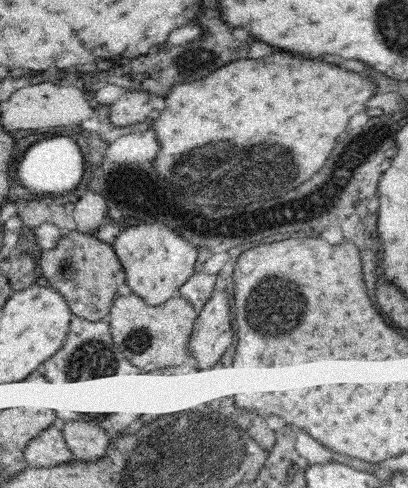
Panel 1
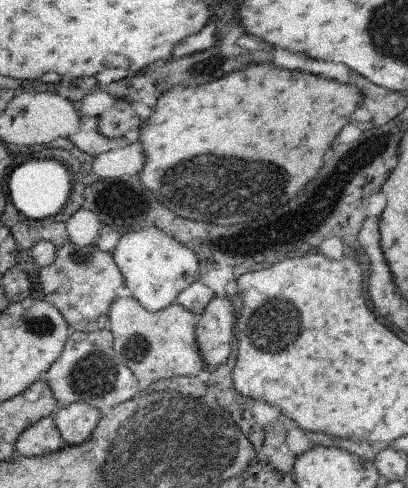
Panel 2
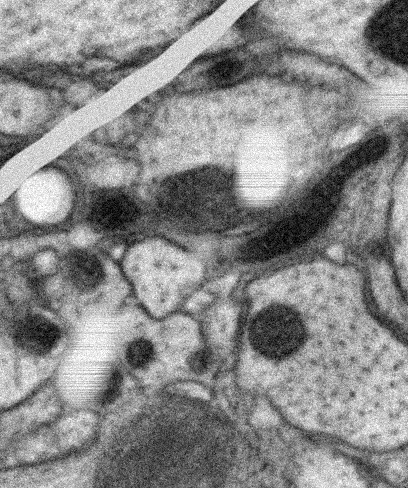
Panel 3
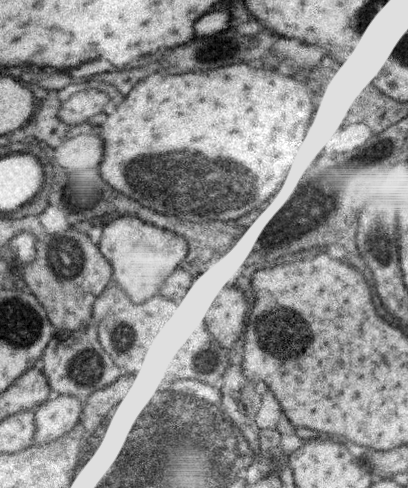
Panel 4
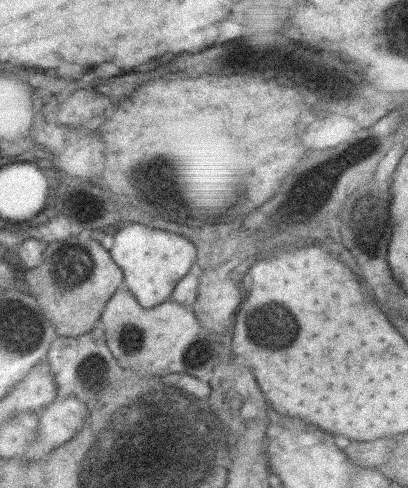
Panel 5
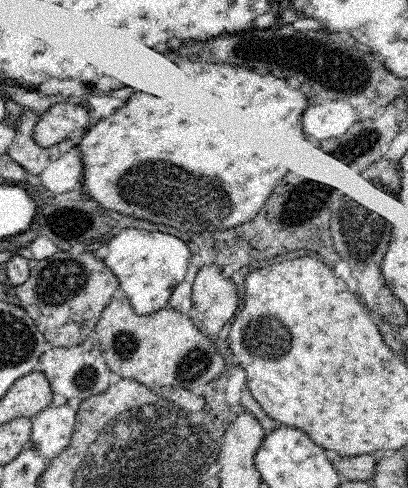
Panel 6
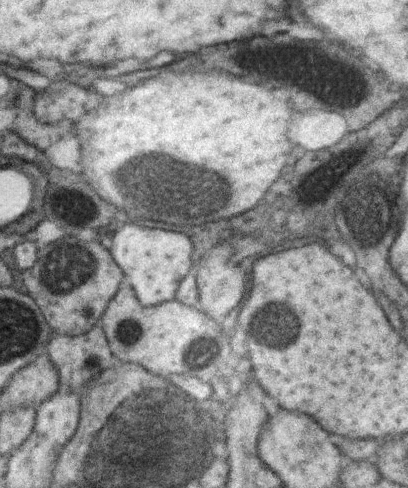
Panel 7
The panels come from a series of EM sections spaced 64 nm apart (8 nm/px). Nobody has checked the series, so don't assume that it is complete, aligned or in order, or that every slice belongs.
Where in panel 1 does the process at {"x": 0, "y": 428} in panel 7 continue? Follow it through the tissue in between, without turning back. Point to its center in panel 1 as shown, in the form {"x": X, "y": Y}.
{"x": 48, "y": 449}

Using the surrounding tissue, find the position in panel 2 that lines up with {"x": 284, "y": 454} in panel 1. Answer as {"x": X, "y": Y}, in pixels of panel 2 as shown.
{"x": 284, "y": 451}

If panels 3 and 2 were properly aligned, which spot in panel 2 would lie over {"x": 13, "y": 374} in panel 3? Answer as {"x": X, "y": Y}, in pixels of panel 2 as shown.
{"x": 6, "y": 366}

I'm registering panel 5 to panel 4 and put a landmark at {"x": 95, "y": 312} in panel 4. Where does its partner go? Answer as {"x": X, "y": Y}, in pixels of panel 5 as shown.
{"x": 103, "y": 317}

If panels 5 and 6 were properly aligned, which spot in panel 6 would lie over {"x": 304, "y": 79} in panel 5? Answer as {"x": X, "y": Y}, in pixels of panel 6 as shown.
{"x": 310, "y": 69}

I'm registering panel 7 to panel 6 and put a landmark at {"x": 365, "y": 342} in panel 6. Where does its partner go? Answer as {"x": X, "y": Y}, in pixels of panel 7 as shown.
{"x": 373, "y": 328}

